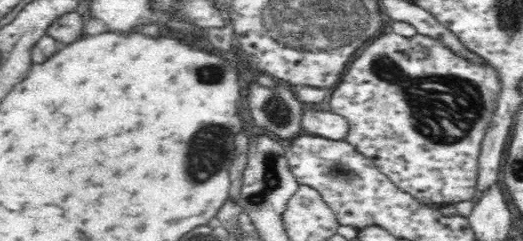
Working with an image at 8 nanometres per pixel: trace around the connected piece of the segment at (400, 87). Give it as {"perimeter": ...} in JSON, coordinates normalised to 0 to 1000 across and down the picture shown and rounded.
{"perimeter":[[[738,137],[711,183],[704,183],[704,199],[688,203],[685,220],[692,224],[673,253],[673,274],[665,282],[665,299],[658,303],[658,324],[650,332],[650,349],[644,349],[641,373],[635,378],[629,419],[633,456],[662,485],[669,510],[669,556],[662,581],[696,647],[702,647],[706,664],[711,664],[723,710],[734,722],[755,772],[786,801],[788,813],[813,846],[868,851],[872,838],[906,830],[914,817],[922,788],[916,759],[922,581],[925,581],[925,548],[929,548],[929,531],[945,481],[948,407],[954,402],[956,353],[948,295],[933,274],[925,245],[914,245],[908,232],[895,237],[893,216],[885,216],[885,199],[868,199],[849,178],[847,166],[803,137],[788,149],[788,158],[769,158],[769,149],[753,137]]]}

